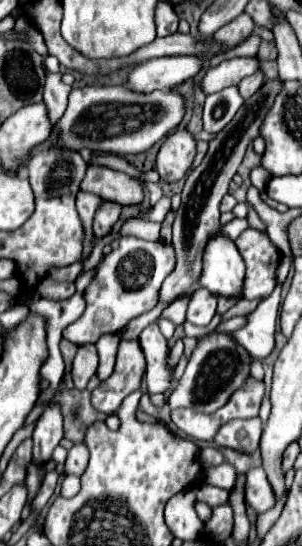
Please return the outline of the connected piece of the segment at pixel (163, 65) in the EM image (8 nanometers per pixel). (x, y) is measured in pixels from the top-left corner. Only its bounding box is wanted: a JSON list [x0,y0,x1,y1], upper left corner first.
[128,56,202,94]

